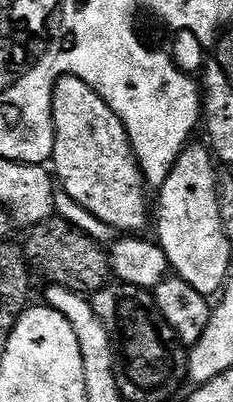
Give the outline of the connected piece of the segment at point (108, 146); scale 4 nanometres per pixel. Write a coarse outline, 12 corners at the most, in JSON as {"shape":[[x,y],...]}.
{"shape":[[85,80],[53,86],[60,190],[117,233],[151,223],[121,119]]}

